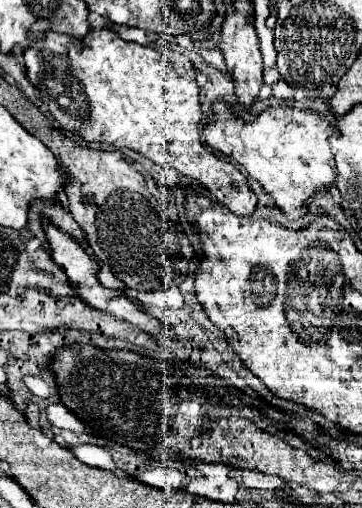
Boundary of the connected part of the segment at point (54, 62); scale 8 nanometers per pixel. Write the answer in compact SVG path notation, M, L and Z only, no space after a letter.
M101 28L99 32L89 30L85 38L71 38L69 34L59 32L43 34L39 42L31 42L23 58L29 82L41 90L41 100L47 104L49 112L63 130L77 132L87 142L109 142L117 148L139 150L149 160L175 168L181 174L197 180L213 194L213 200L227 206L233 214L253 214L257 196L251 192L247 178L235 164L217 158L213 150L205 150L207 146L200 140L199 126L203 116L199 110L199 86L195 82L195 68L188 57L170 52L168 58L153 46L127 42L115 30Z

